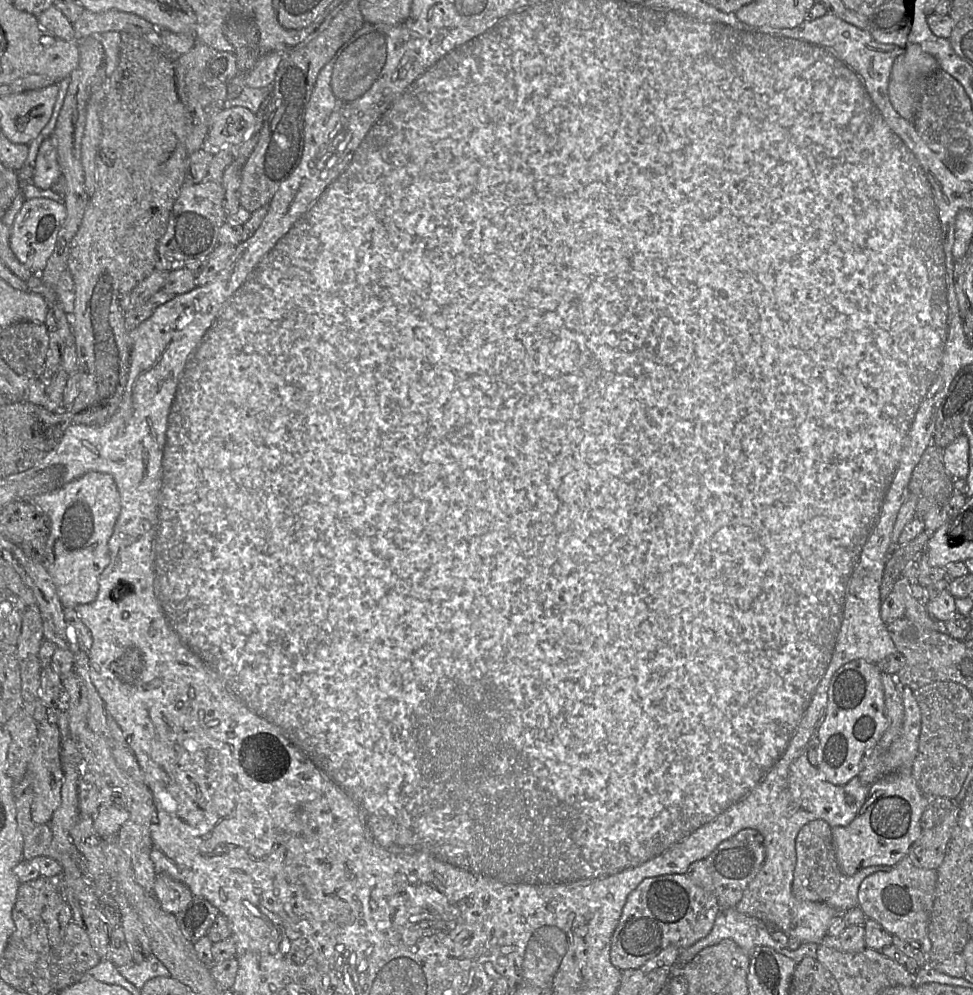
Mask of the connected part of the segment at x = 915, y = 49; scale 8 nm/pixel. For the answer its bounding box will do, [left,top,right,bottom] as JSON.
[889,43,940,122]

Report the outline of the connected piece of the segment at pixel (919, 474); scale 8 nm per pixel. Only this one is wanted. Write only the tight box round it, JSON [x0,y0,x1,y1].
[909,445,953,517]

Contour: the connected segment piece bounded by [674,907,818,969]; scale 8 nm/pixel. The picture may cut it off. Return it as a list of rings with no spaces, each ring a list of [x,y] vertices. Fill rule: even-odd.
[[[722,908],[718,912],[714,926],[707,936],[693,944],[692,946],[682,949],[678,960],[674,966],[674,969],[678,969],[679,967],[685,965],[689,961],[691,961],[697,953],[708,946],[712,946],[717,944],[725,939],[731,939],[736,944],[738,944],[744,951],[746,951],[749,955],[752,954],[756,947],[770,947],[774,949],[779,954],[785,955],[791,958],[796,964],[798,964],[804,957],[809,956],[816,958],[817,947],[816,943],[802,943],[797,950],[789,950],[788,948],[782,948],[771,936],[771,931],[768,925],[762,920],[751,917],[746,914],[742,914],[738,912],[735,908]]]

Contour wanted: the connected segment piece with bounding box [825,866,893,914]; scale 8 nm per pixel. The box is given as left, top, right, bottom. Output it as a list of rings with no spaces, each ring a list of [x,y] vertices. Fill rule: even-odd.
[[[869,866],[852,876],[841,876],[840,884],[834,894],[825,901],[840,914],[858,906],[858,890],[861,882],[869,875],[879,871],[890,871],[893,866]]]

